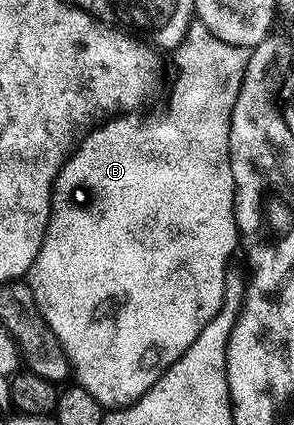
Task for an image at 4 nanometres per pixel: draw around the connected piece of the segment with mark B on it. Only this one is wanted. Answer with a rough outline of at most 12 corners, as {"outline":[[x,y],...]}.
{"outline":[[191,23],[164,114],[82,135],[29,279],[136,402],[223,303],[248,51]]}

